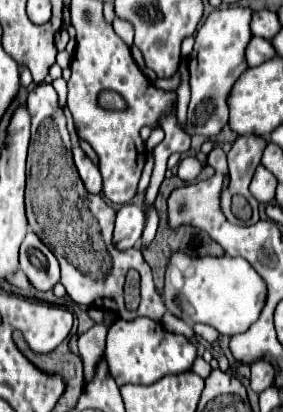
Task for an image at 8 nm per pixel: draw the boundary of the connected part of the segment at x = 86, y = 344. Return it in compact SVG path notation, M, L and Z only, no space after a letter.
M106 313L106 321L102 325L94 325L86 335L78 337L78 353L84 361L84 373L86 373L86 383L92 381L94 375L94 365L98 363L100 355L104 353L104 339L108 333L108 323L114 319L112 313Z

